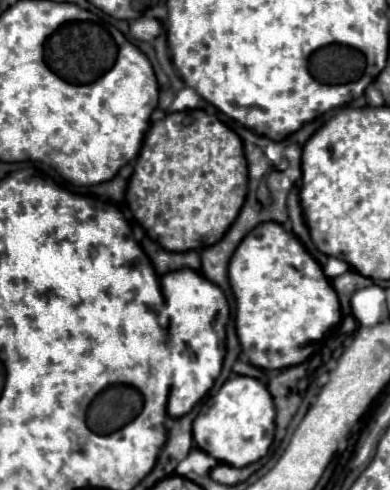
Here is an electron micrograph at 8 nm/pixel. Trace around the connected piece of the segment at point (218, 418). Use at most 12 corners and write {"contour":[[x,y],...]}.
{"contour":[[229,377],[193,421],[197,447],[245,467],[275,435],[259,379]]}

